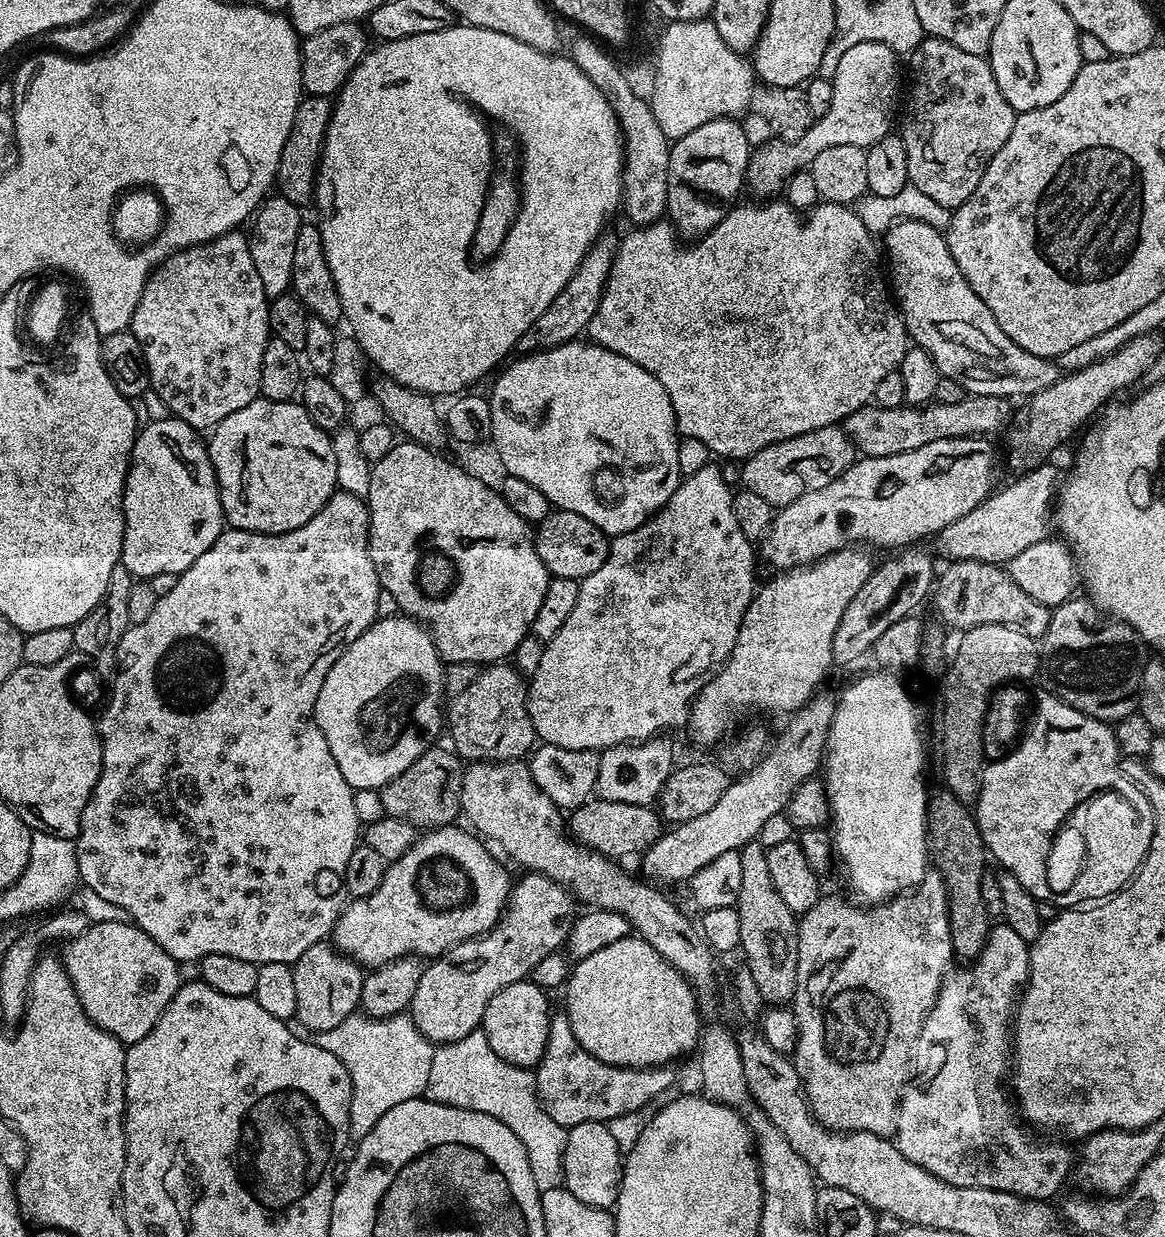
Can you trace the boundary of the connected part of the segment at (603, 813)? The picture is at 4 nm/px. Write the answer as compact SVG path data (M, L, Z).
M592 798L571 811L568 830L581 847L602 853L609 858L642 854L662 835L662 817L655 807L643 804L610 802Z

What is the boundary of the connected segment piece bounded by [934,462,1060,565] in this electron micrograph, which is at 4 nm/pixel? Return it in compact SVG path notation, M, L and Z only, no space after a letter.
M1045 462L1019 476L1021 477L1002 490L997 489L974 510L937 533L934 538L937 555L945 555L952 562L978 560L1003 565L1028 546L1047 539L1055 496L1059 491L1060 473L1051 462Z

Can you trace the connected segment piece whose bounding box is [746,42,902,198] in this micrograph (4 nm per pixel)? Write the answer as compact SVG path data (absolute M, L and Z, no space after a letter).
M861 42L851 47L844 53L838 63L835 76L830 80L832 85L831 101L826 110L826 114L817 117L811 128L804 136L794 142L779 140L777 138L760 147L749 157L748 175L746 182L748 188L758 196L758 198L772 198L779 195L787 185L790 177L794 173L807 169L813 159L822 154L823 150L830 149L832 146L858 146L867 148L874 142L880 141L882 137L891 133L892 118L894 108L898 102L898 96L902 94L902 84L900 88L900 72L898 70L899 57L895 51L886 44L874 42Z

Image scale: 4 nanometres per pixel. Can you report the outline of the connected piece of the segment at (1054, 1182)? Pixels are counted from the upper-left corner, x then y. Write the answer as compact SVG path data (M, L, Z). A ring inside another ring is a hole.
M997 924L997 928L995 925L989 931L986 946L975 960L967 966L960 966L964 968L953 967L944 977L938 998L922 1022L922 1030L914 1045L914 1071L900 1095L894 1143L907 1160L925 1168L942 1182L963 1188L978 1186L1002 1190L1027 1196L1030 1200L1048 1202L1063 1186L1068 1171L1073 1171L1074 1152L1072 1154L1060 1138L1044 1138L1048 1140L1035 1144L1024 1133L1025 1125L1018 1115L1017 1105L1010 1099L1006 1087L1012 1051L1010 1033L1014 1027L1014 1013L1022 995L1022 986L1028 983L1030 944L1018 938L1008 924Z

